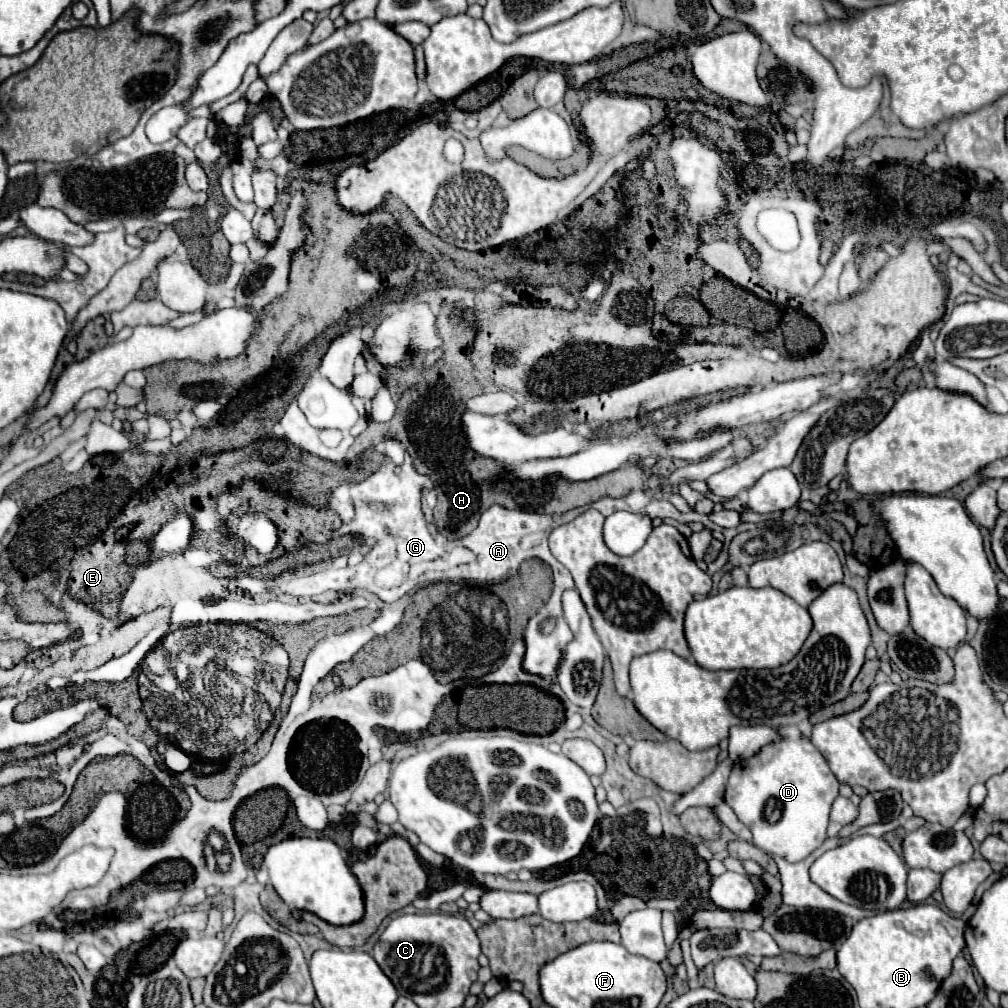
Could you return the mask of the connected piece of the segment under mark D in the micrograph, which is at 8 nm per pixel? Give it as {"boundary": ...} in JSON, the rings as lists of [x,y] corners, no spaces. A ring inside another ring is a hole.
{"boundary":[[[796,725],[774,729],[780,735],[778,741],[764,745],[756,755],[732,765],[724,801],[748,825],[756,847],[796,863],[824,843],[830,807],[838,797],[840,783],[822,753]]]}

